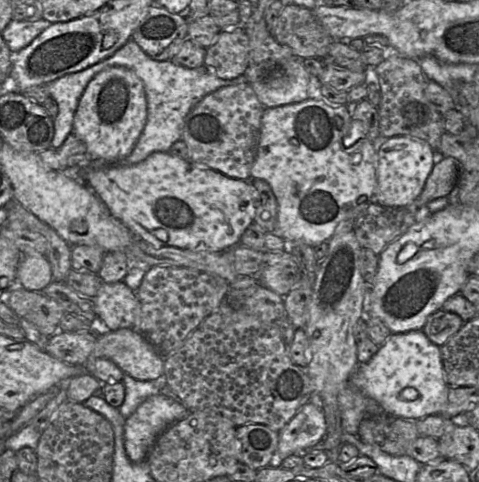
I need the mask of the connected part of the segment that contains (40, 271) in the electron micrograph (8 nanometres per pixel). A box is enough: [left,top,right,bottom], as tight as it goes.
[16,255,52,291]

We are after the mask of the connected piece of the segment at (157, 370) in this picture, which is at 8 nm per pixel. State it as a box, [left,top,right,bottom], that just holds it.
[92,328,164,381]

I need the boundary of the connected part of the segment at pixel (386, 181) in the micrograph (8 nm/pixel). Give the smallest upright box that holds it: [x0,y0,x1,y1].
[374,135,440,207]

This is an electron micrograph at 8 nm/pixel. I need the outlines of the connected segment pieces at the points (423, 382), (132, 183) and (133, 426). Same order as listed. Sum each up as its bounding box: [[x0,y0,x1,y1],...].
[[350,330,449,420],[85,152,254,251],[124,393,190,463]]

